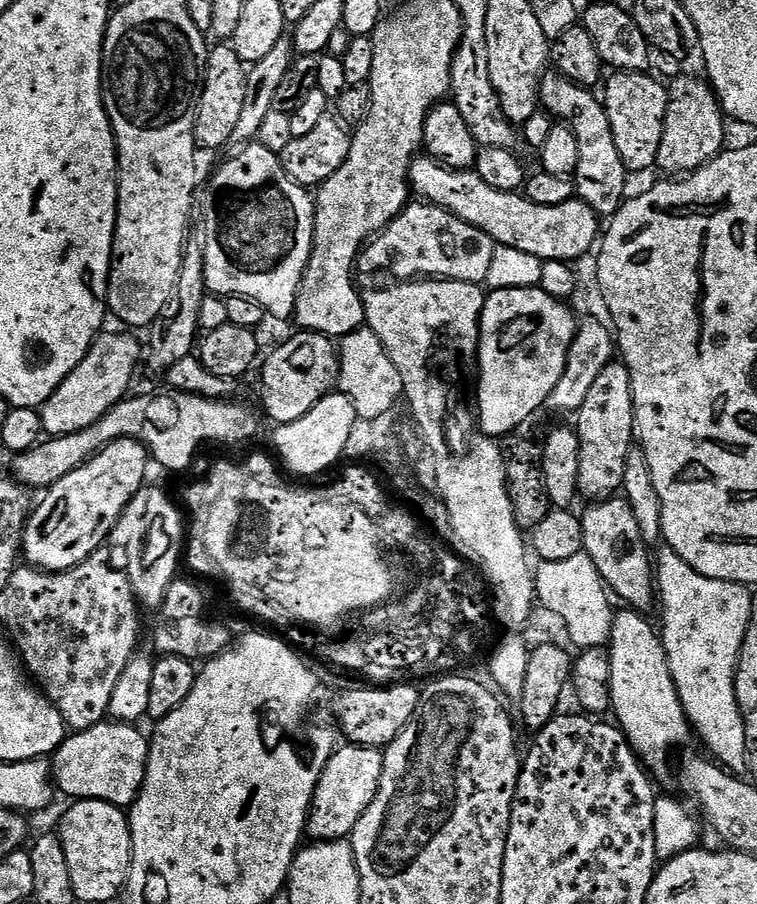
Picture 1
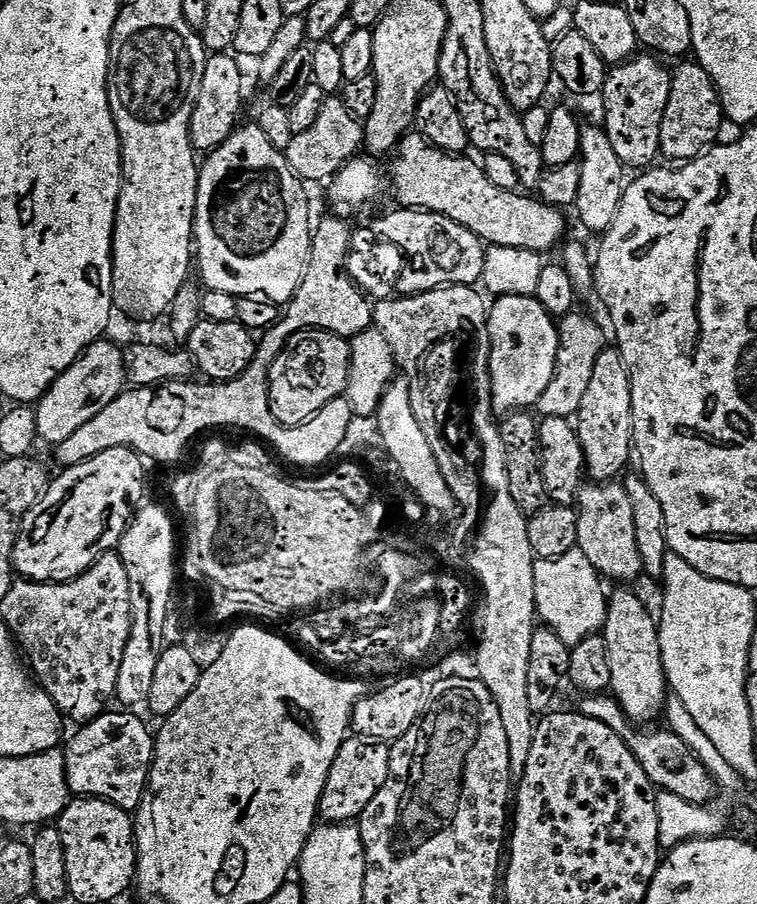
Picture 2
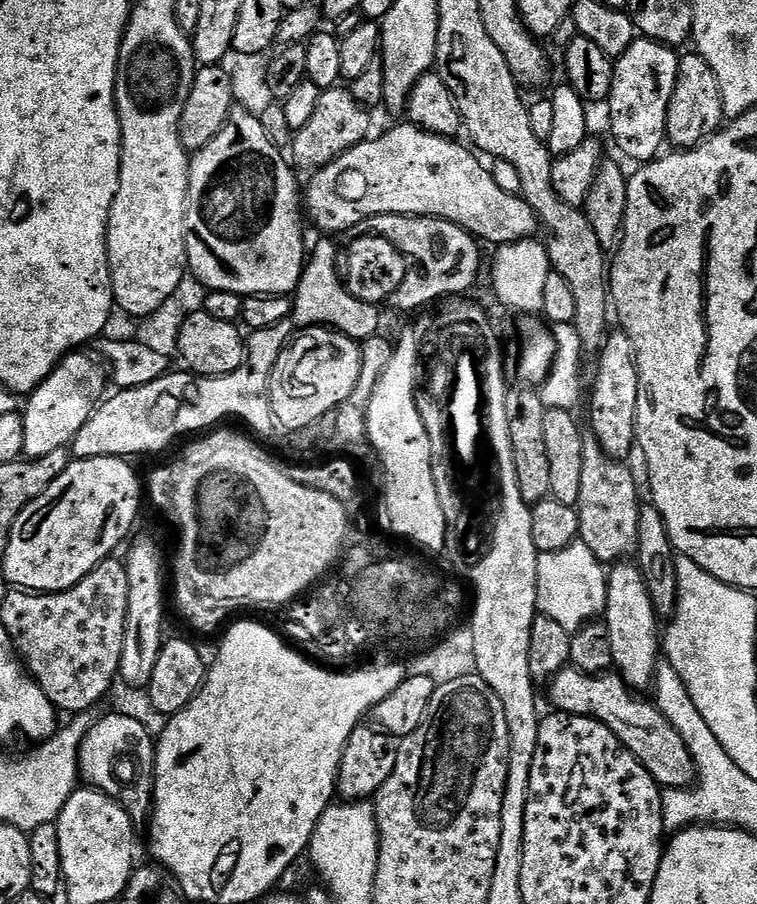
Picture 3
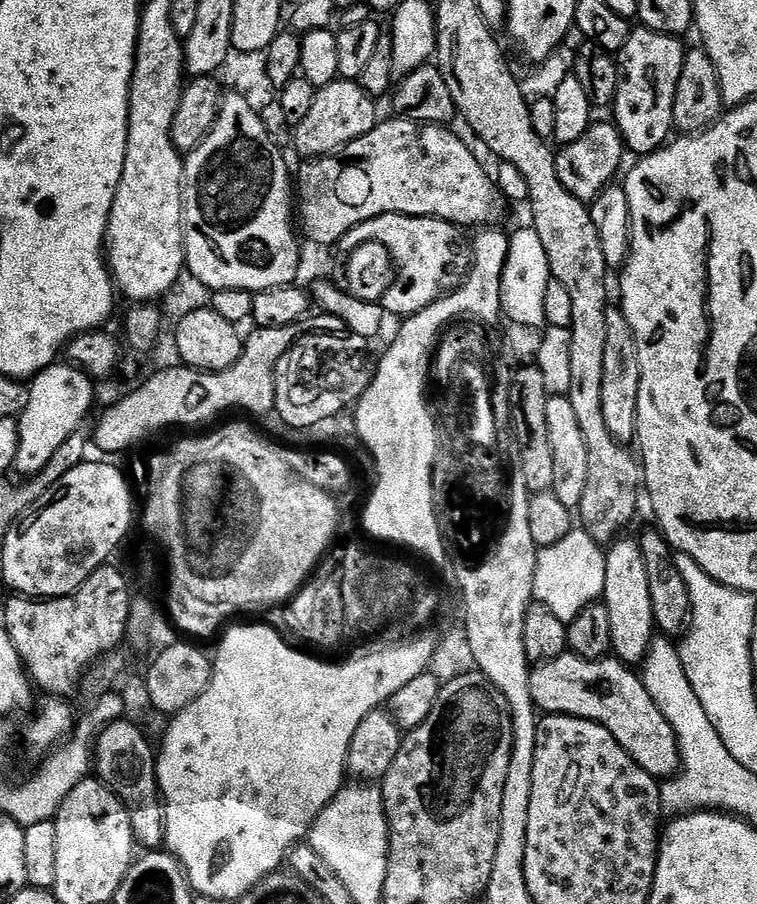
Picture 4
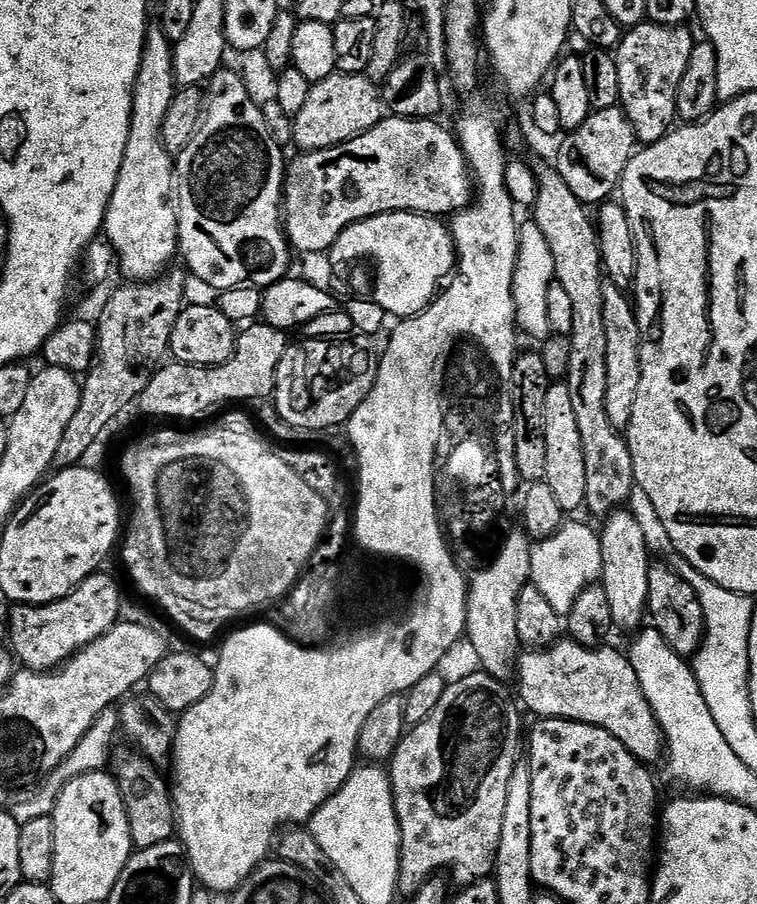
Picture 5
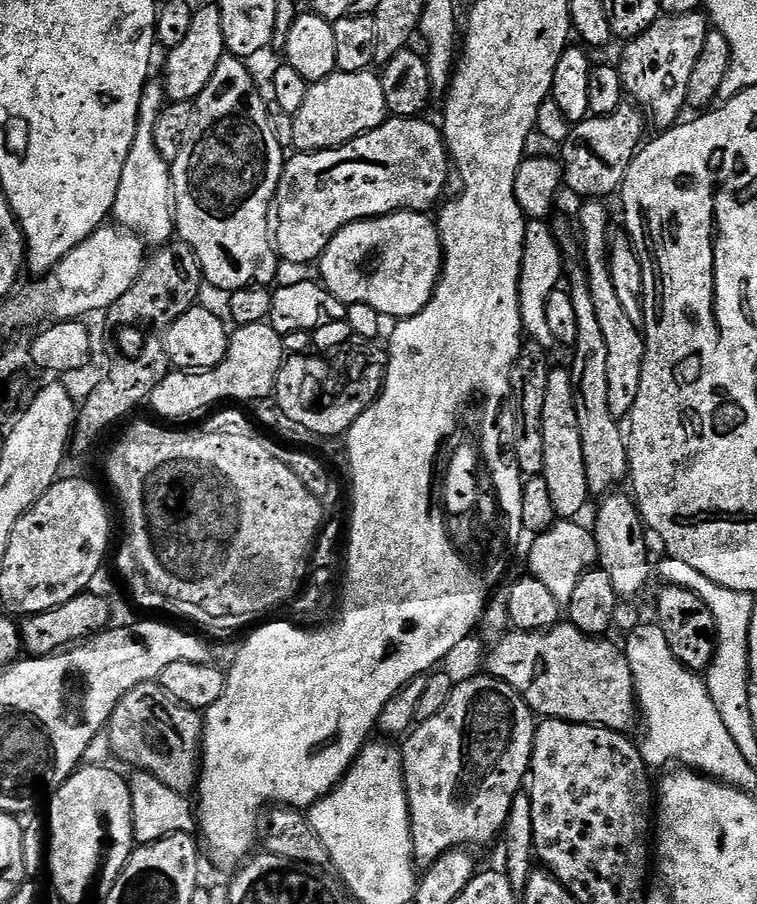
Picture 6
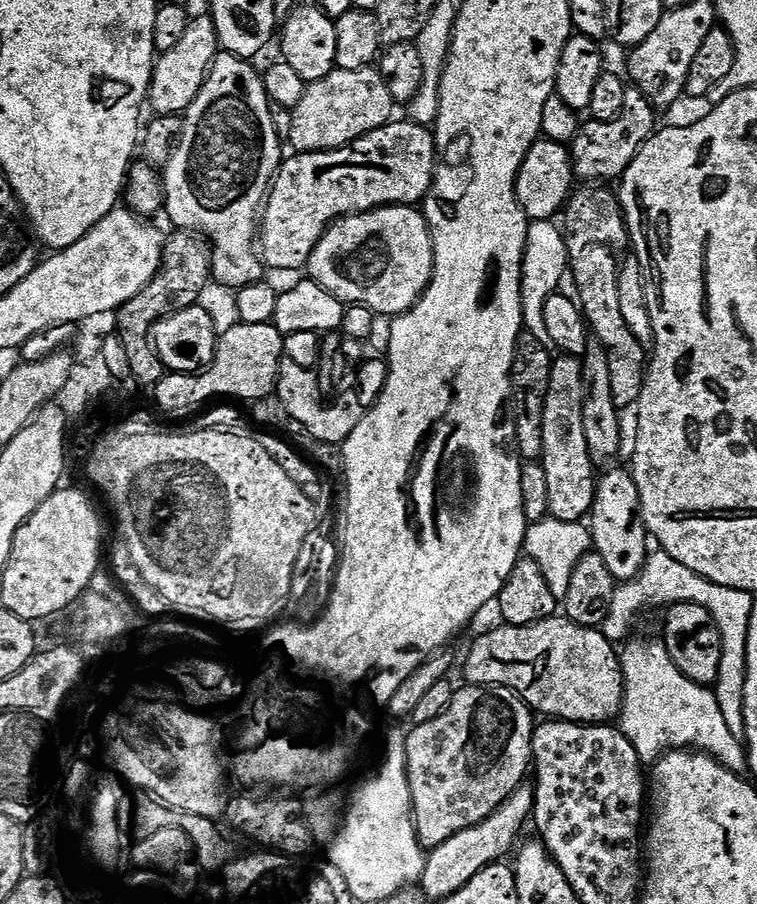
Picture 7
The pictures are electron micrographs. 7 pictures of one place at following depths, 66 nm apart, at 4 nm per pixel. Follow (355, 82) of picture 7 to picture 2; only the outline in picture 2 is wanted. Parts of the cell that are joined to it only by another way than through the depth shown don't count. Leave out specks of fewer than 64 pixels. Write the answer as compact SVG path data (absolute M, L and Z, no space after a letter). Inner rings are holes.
M336 94L325 99L318 111L317 121L308 130L296 134L290 142L286 155L288 164L294 175L301 181L324 180L331 181L336 173L343 170L349 160L355 160L364 148L364 125L344 105L341 97Z

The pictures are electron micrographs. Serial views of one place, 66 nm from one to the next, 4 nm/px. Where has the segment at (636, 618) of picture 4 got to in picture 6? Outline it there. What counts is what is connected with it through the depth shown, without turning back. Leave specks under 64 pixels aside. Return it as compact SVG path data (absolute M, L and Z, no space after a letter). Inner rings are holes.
M616 490L603 497L599 501L600 509L596 512L596 528L594 535L596 538L596 559L598 567L606 570L614 582L614 590L621 598L636 596L644 588L644 583L648 580L648 575L653 575L654 568L648 565L648 536L644 520L640 516L640 510L636 507L635 499L627 491Z

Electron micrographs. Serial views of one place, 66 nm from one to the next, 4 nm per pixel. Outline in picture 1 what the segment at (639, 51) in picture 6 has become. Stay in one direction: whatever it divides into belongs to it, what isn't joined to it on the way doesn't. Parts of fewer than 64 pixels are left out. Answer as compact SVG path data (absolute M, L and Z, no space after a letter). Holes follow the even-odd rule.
M616 70L611 75L602 84L602 103L614 134L614 146L618 146L618 154L622 154L622 162L629 173L655 169L658 146L662 146L662 122L668 105L667 87L663 83L660 85L648 72Z

